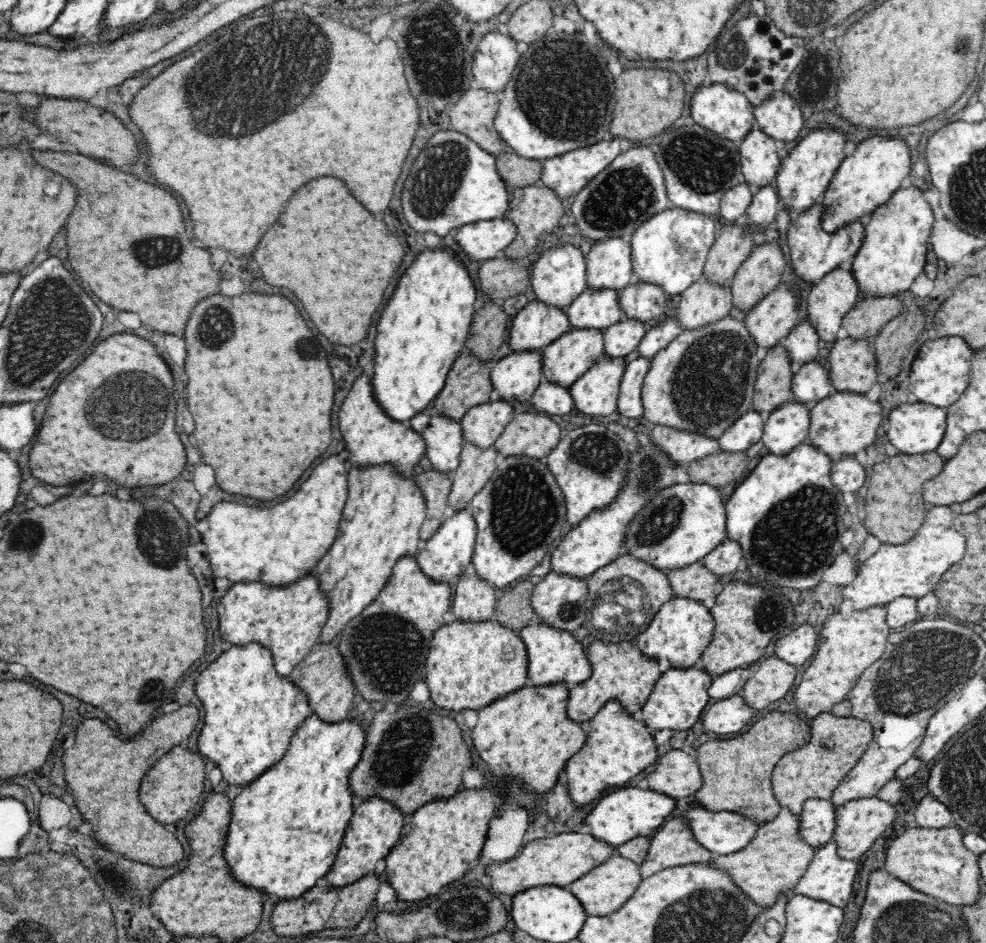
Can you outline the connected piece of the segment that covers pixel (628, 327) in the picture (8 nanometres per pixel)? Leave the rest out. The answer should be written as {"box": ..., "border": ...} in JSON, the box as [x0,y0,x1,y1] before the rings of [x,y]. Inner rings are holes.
{"box":[603,318,646,358],"border":[[[628,318],[603,331],[604,355],[607,358],[624,358],[634,352],[646,334],[644,323]]]}

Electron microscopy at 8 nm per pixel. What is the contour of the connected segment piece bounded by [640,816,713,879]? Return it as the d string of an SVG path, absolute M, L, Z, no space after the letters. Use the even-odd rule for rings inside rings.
M684 817L666 821L651 837L640 875L648 878L660 870L694 863L708 863L713 854L694 837Z

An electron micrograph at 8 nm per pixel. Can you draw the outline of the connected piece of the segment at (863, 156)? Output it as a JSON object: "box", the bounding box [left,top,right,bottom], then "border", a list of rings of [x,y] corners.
{"box":[821,135,910,234],"border":[[[876,135],[863,140],[849,157],[842,160],[821,198],[821,227],[834,234],[858,218],[867,220],[878,206],[888,202],[892,194],[901,188],[901,182],[909,176],[910,167],[910,152],[902,139],[886,139]]]}

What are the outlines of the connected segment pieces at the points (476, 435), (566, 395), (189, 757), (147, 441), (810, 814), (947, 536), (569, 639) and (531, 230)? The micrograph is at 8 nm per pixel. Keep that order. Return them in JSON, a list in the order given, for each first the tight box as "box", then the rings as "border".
[{"box":[460,397,514,448],"border":[[[497,397],[491,402],[472,406],[460,422],[465,442],[478,448],[493,446],[514,415],[514,404]]]},{"box":[530,380,574,419],"border":[[[547,380],[534,391],[530,402],[536,412],[555,419],[559,419],[564,414],[570,414],[574,404],[568,388]]]},{"box":[140,745,206,824],"border":[[[184,745],[174,746],[142,778],[140,802],[146,806],[150,816],[160,824],[175,823],[176,820],[186,818],[200,802],[200,794],[204,788],[204,776],[206,774],[202,758],[188,751]]]},{"box":[30,334,186,488],"border":[[[114,334],[106,338],[74,372],[70,372],[70,376],[66,376],[66,382],[58,384],[30,450],[32,476],[54,486],[68,486],[92,476],[106,476],[130,488],[160,486],[174,480],[184,466],[186,452],[176,436],[174,378],[156,348],[134,334]]]},{"box":[799,800,836,848],"border":[[[806,800],[799,814],[800,837],[815,848],[832,841],[836,828],[836,810],[831,800]]]},{"box":[842,506,967,611],"border":[[[934,506],[926,512],[922,528],[910,541],[902,545],[881,544],[876,554],[859,564],[854,582],[842,590],[844,598],[850,598],[857,611],[887,605],[898,597],[918,599],[933,593],[941,576],[965,556],[967,545],[954,526],[955,515],[949,506]]]},{"box":[519,620,591,686],"border":[[[537,620],[524,626],[519,632],[528,652],[528,681],[531,686],[546,686],[554,682],[566,682],[568,686],[586,682],[591,675],[591,665],[582,644],[567,630],[558,630]]]},{"box":[503,183,564,260],"border":[[[541,183],[526,186],[525,188],[514,189],[511,192],[512,200],[509,201],[509,206],[503,217],[511,220],[517,229],[516,238],[509,244],[505,250],[507,257],[512,260],[526,260],[528,254],[534,252],[534,248],[538,246],[538,238],[542,234],[550,234],[552,228],[558,228],[558,221],[564,213],[562,207],[562,199],[554,193],[554,190],[542,186]]]}]

